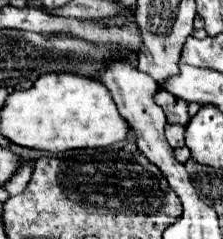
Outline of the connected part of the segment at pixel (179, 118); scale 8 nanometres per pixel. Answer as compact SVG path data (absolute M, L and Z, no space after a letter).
M160 89L158 95L154 95L154 101L164 109L168 123L178 123L178 125L188 125L190 115L188 115L188 103L170 95L168 91Z

